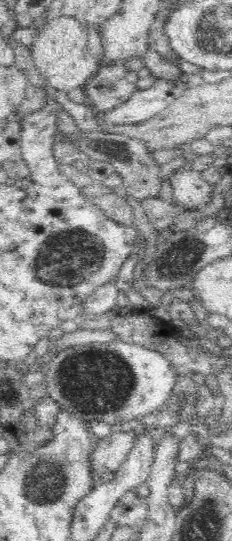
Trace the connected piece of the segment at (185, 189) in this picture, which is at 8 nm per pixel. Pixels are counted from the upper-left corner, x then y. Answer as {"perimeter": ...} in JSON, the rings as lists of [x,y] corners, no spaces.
{"perimeter":[[[188,166],[170,175],[172,197],[178,210],[200,208],[211,200],[215,185],[208,183],[202,172]]]}

